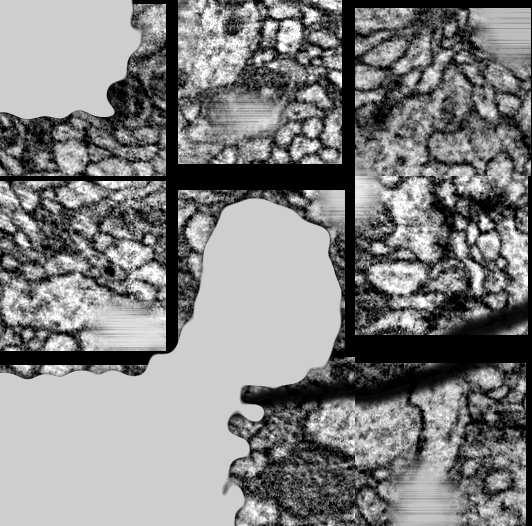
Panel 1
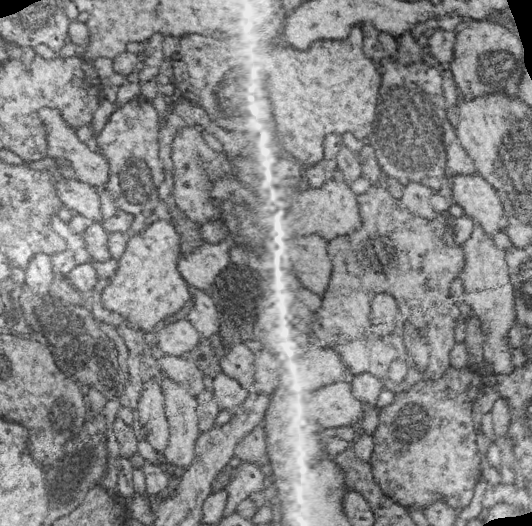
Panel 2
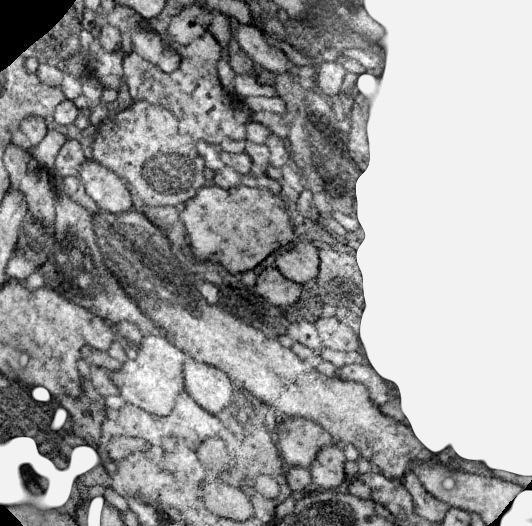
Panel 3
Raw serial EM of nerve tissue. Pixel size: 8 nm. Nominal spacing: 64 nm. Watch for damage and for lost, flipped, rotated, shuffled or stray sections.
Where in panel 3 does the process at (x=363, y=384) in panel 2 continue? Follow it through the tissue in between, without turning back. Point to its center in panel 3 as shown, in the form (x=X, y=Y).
(x=297, y=479)

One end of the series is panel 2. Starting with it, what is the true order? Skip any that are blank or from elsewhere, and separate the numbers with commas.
2, 1, 3

